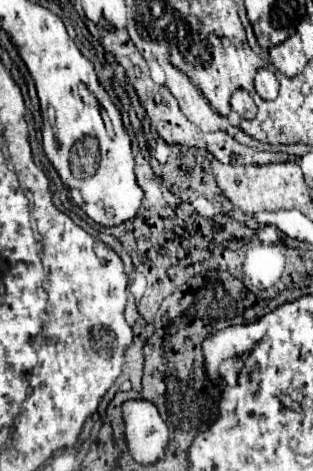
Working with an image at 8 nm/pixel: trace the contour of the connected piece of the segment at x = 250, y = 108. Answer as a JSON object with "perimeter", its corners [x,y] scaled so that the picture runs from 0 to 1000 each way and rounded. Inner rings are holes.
{"perimeter":[[[767,187],[767,191],[754,191],[741,200],[741,234],[760,238],[786,255],[799,255],[799,251],[818,246],[818,221],[812,221],[805,204],[792,200],[792,191]]]}

